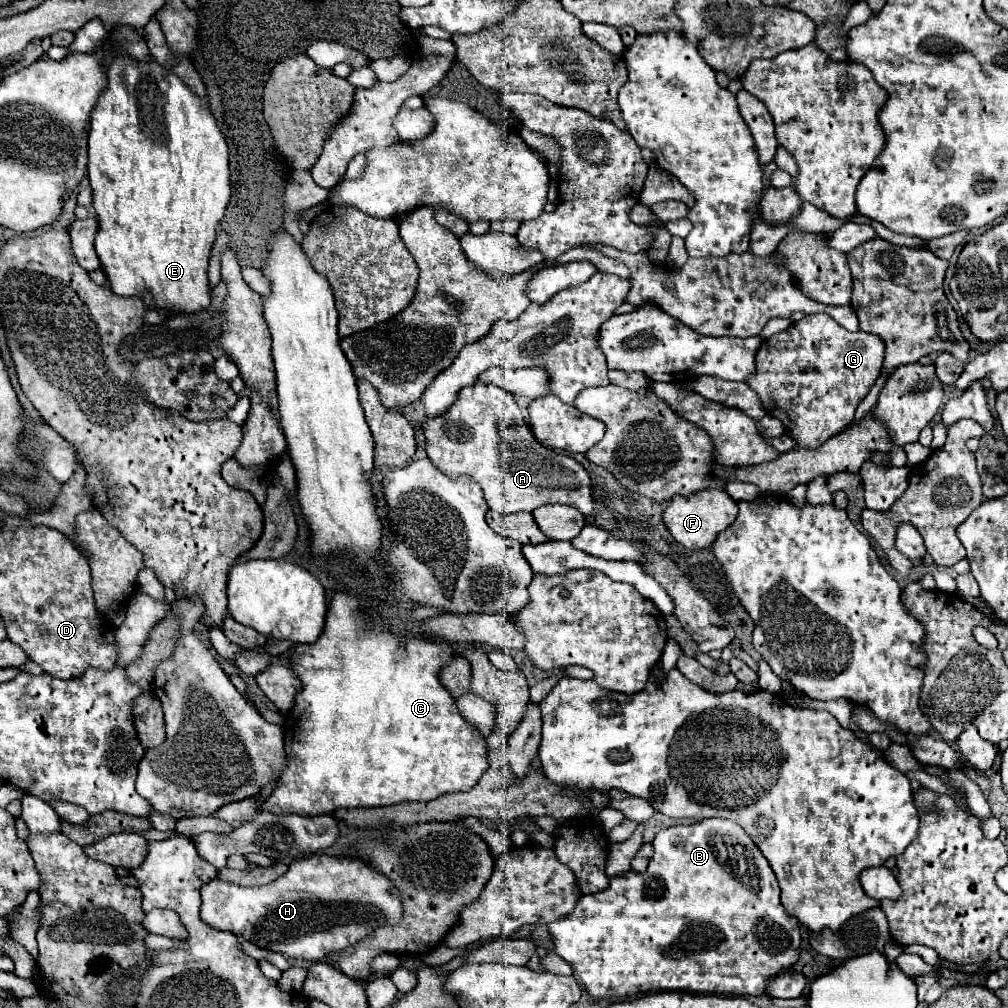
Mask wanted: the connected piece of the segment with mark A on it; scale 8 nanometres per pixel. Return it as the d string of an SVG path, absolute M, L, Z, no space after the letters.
M474 382L458 396L456 408L424 424L430 462L448 478L472 478L480 484L490 510L498 514L534 512L544 504L568 504L584 516L592 512L590 476L574 458L538 444L524 424L512 394L490 382Z

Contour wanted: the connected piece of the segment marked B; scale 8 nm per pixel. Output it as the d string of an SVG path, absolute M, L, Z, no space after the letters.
M708 818L686 826L672 826L666 830L660 830L652 842L654 854L650 858L650 864L646 872L626 872L626 876L618 876L610 880L610 886L598 894L582 896L582 900L576 904L570 916L550 924L550 934L554 936L556 954L562 956L578 974L584 988L594 1000L612 1000L612 998L626 998L626 996L646 996L654 992L668 992L668 990L690 990L698 994L752 994L760 996L764 994L764 980L772 974L776 974L780 968L790 968L798 960L798 948L800 948L800 924L790 916L782 902L780 902L780 886L774 876L774 870L770 868L768 860L762 856L758 846L752 842L752 838L744 832L742 826L730 820L722 818Z

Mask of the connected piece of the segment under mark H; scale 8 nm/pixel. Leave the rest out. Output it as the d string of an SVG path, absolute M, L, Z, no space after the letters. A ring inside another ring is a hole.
M310 856L292 862L284 876L266 886L242 888L212 880L200 892L204 924L242 936L258 948L278 952L288 960L320 962L324 956L356 944L374 928L396 924L402 916L394 884L356 858Z

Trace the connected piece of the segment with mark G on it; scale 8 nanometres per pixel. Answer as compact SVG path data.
M820 312L808 314L800 322L794 322L788 330L764 340L756 354L756 372L744 382L754 388L764 404L764 410L784 424L784 430L796 442L796 448L814 450L830 436L840 434L854 420L856 406L870 392L882 370L882 360L884 344L878 336L864 334L862 330L848 332L828 314Z

